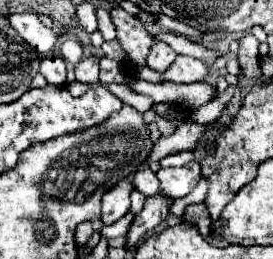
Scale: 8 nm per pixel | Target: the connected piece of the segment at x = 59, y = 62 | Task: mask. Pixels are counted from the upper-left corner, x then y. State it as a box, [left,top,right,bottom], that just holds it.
[40,55,66,85]

